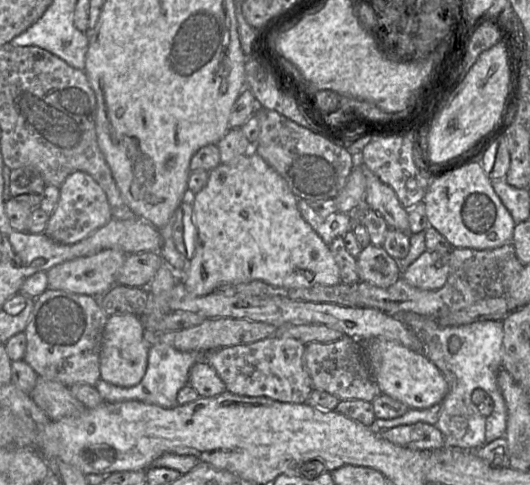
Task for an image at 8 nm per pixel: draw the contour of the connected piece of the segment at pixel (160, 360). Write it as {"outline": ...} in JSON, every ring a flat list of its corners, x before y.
{"outline":[[151,342,148,352,148,364,143,379,135,386,120,387,100,379,95,388,106,402,140,401,166,409,178,406,177,395,188,384,189,372,198,361,205,360,206,354,182,352,162,342]]}

